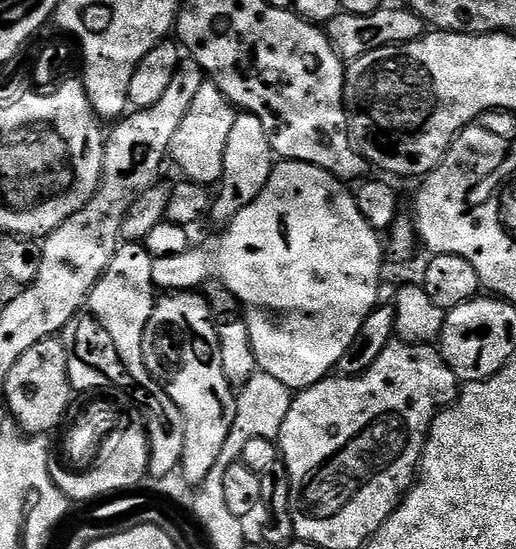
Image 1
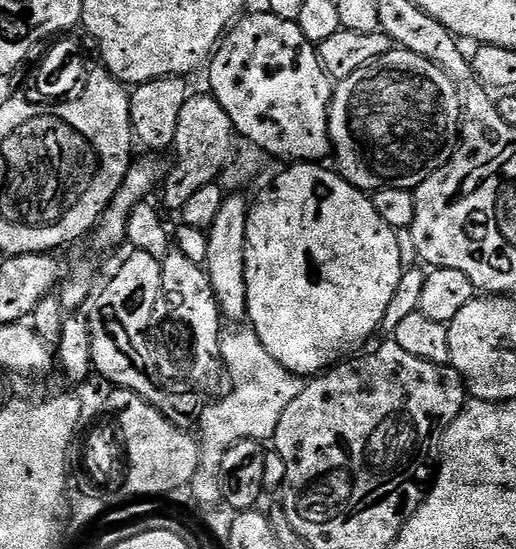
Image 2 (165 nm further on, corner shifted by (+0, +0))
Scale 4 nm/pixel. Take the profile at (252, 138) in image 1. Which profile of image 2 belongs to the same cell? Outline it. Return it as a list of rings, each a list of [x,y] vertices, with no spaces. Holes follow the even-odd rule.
[[[228,194],[225,195],[224,202],[222,204],[222,210],[218,212],[218,218],[214,220],[211,228],[207,229],[208,241],[210,242],[210,254],[208,255],[208,262],[206,265],[206,271],[210,278],[210,286],[214,290],[216,295],[216,305],[220,307],[223,319],[228,320],[241,320],[241,322],[247,321],[248,319],[248,287],[246,286],[246,226],[248,225],[248,213],[250,211],[249,201],[244,201],[245,197],[240,194]]]

